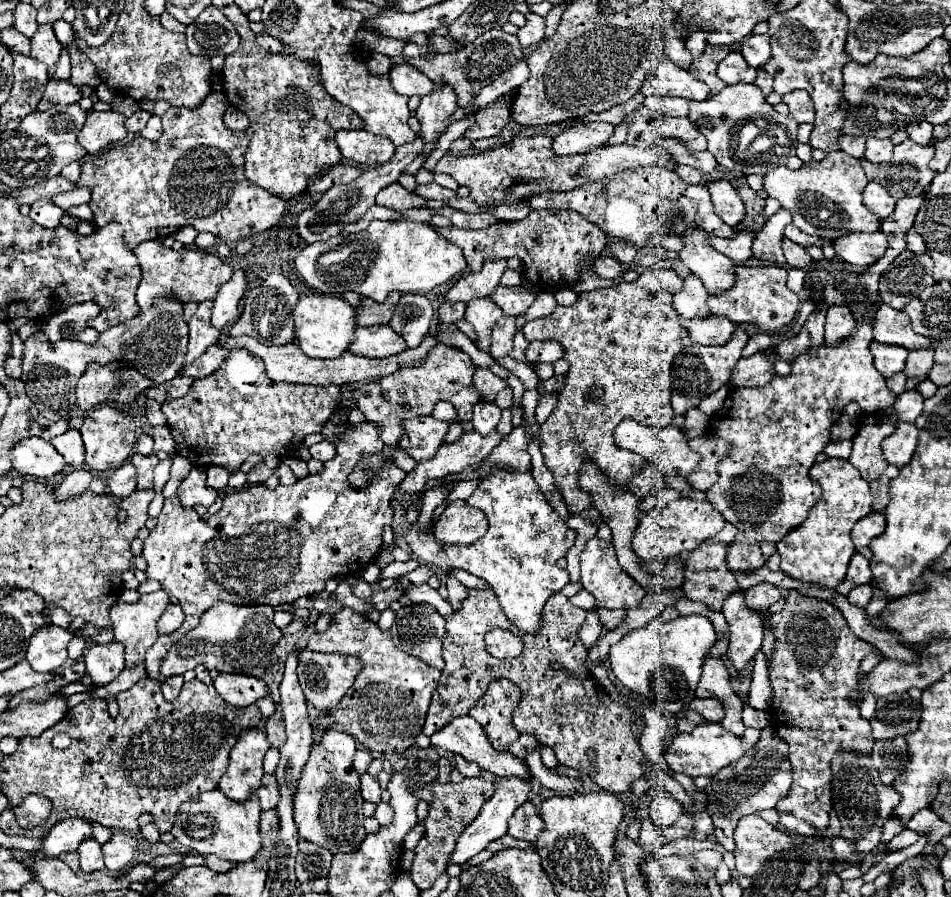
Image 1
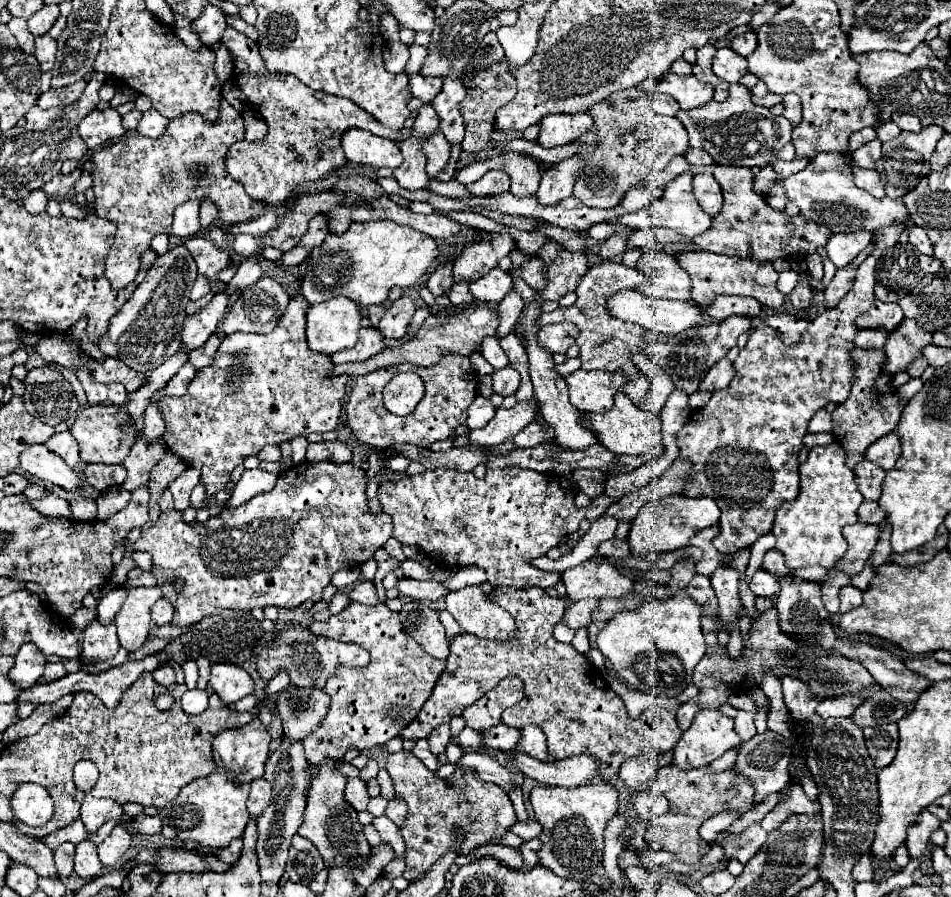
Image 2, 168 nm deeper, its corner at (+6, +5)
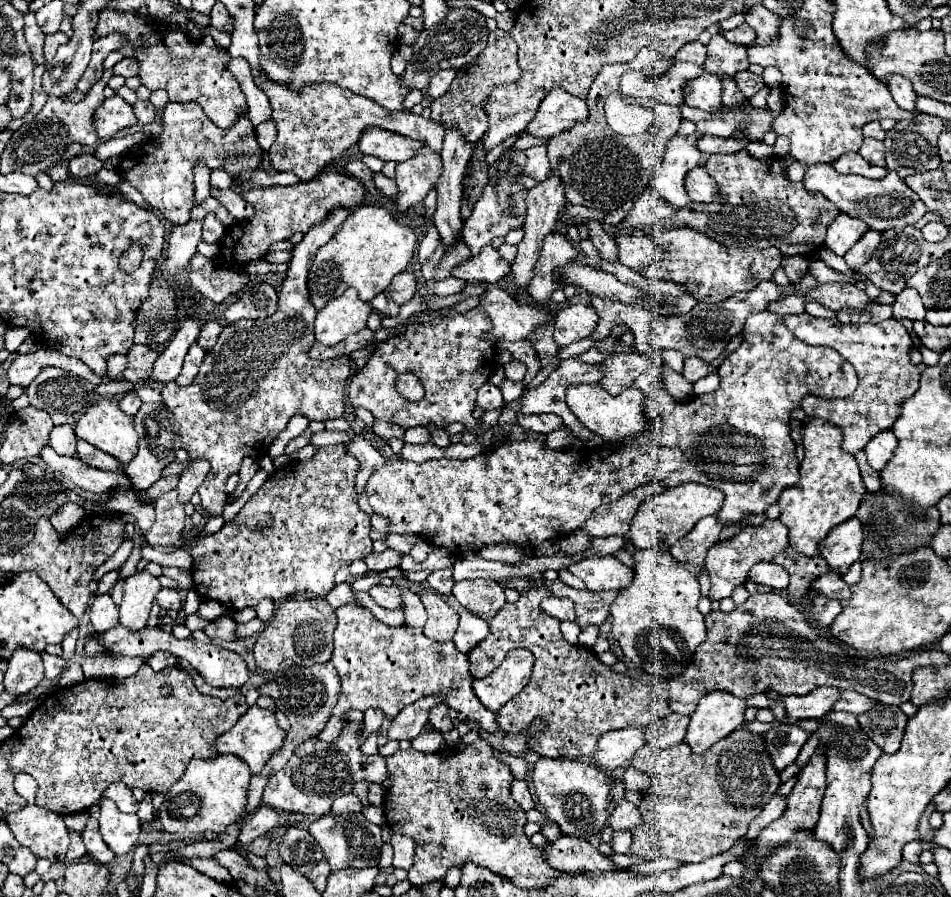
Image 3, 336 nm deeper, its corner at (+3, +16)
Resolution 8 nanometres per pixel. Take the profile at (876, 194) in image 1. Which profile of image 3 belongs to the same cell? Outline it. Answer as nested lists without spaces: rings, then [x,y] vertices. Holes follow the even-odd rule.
[[[857,152],[855,154],[845,154],[841,156],[839,160],[833,162],[835,170],[841,172],[841,174],[859,174],[859,176],[865,176],[865,178],[883,178],[887,176],[887,170],[881,168],[881,166],[873,166],[869,162],[865,162]]]

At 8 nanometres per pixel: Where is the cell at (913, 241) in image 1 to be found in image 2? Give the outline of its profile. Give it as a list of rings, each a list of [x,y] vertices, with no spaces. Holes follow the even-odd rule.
[[[912,227],[912,233],[910,233],[910,243],[924,255],[932,255],[934,253],[934,247],[932,247],[932,241],[928,239],[926,231],[920,229],[920,227]]]

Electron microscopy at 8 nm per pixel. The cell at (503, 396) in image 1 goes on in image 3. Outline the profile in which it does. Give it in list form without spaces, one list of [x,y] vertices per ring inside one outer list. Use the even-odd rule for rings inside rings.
[[[511,360],[503,368],[505,368],[505,376],[513,382],[521,382],[523,376],[525,376],[525,364],[519,362],[519,360]]]

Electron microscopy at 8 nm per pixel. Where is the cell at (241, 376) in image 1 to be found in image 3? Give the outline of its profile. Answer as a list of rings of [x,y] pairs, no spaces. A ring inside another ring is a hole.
[[[337,208],[295,246],[287,278],[279,288],[279,308],[273,316],[265,320],[237,320],[225,326],[215,348],[205,354],[195,380],[189,386],[169,382],[161,390],[165,406],[179,422],[181,444],[189,454],[185,464],[171,462],[163,474],[181,474],[187,464],[197,458],[209,460],[211,470],[199,486],[201,506],[209,516],[223,512],[227,498],[225,480],[239,472],[241,460],[245,456],[263,458],[277,434],[295,414],[305,414],[305,418],[319,422],[343,416],[343,392],[351,376],[351,358],[309,358],[309,348],[315,342],[311,324],[317,316],[317,308],[309,300],[307,276],[315,252],[335,236],[347,216],[349,212]]]

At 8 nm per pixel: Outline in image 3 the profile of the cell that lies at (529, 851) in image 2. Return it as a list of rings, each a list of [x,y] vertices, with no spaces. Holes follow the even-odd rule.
[[[559,836],[555,842],[547,842],[543,846],[543,858],[551,868],[563,872],[615,870],[613,862],[599,854],[599,850],[595,850],[589,842],[571,836]]]

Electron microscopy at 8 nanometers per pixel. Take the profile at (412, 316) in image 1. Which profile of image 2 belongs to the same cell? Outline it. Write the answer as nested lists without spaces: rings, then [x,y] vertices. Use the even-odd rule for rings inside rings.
[[[400,297],[392,303],[392,307],[388,307],[386,315],[380,319],[378,323],[378,331],[384,335],[384,337],[390,337],[390,339],[400,339],[404,337],[406,329],[408,329],[408,323],[412,319],[416,311],[416,305],[410,297]]]

